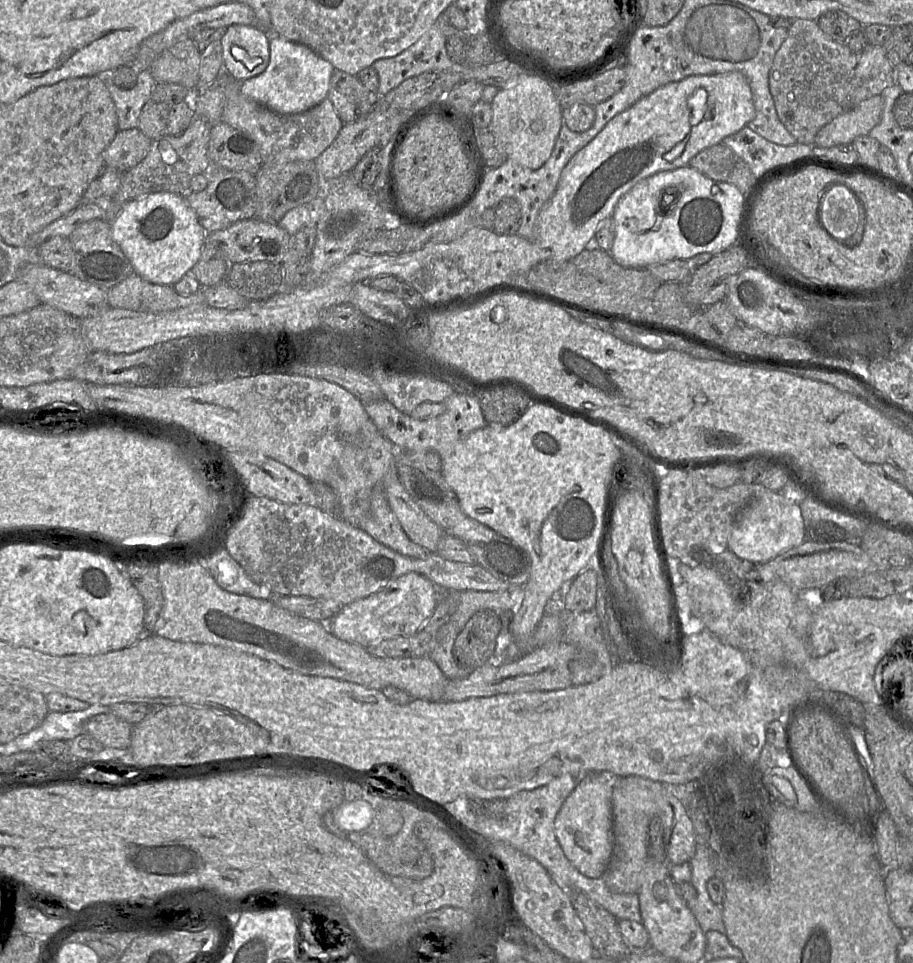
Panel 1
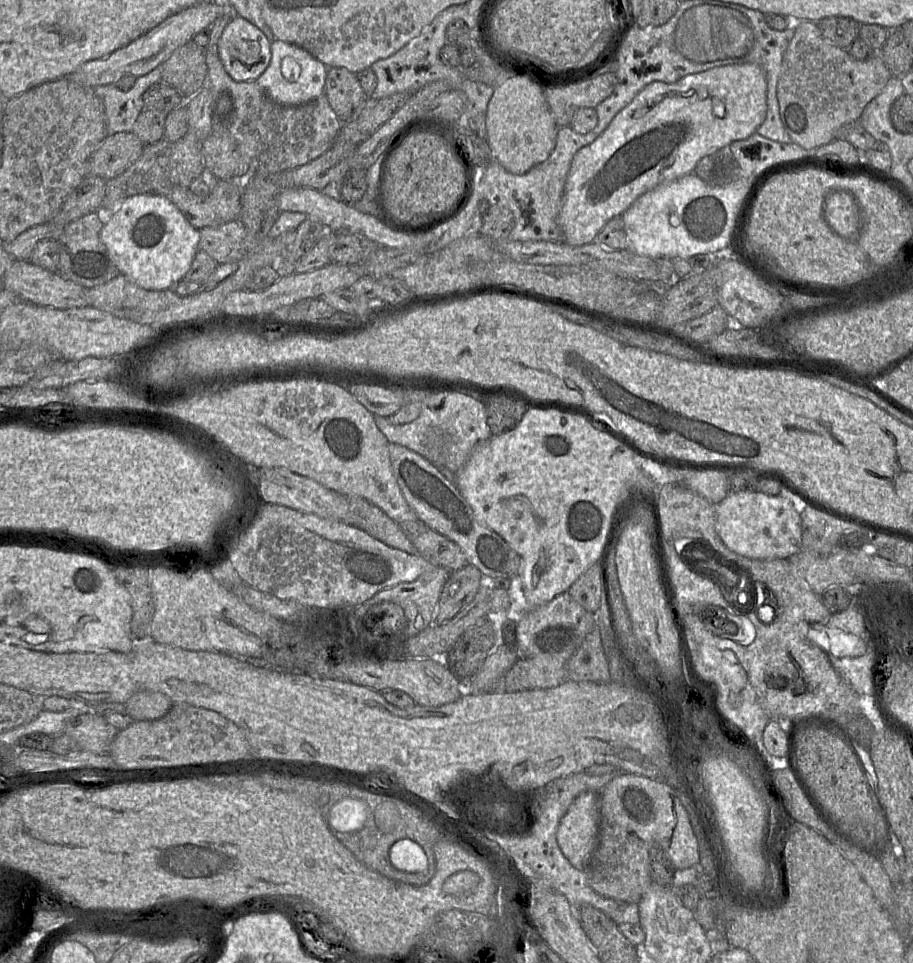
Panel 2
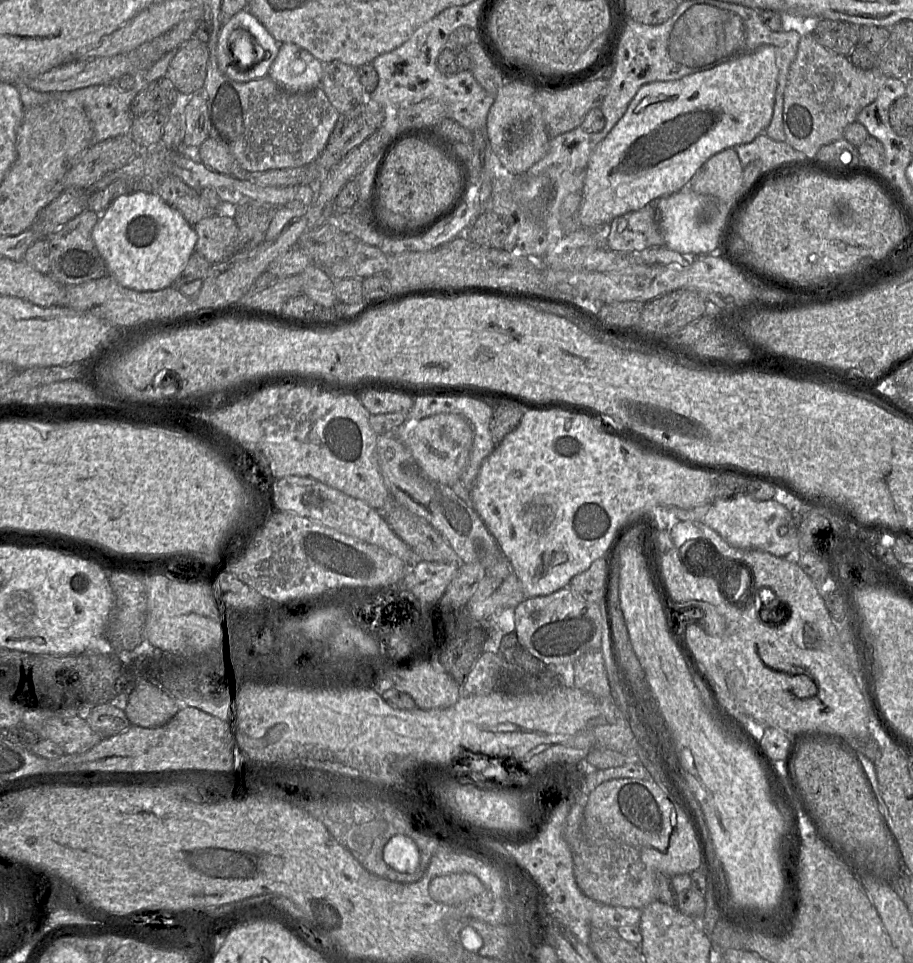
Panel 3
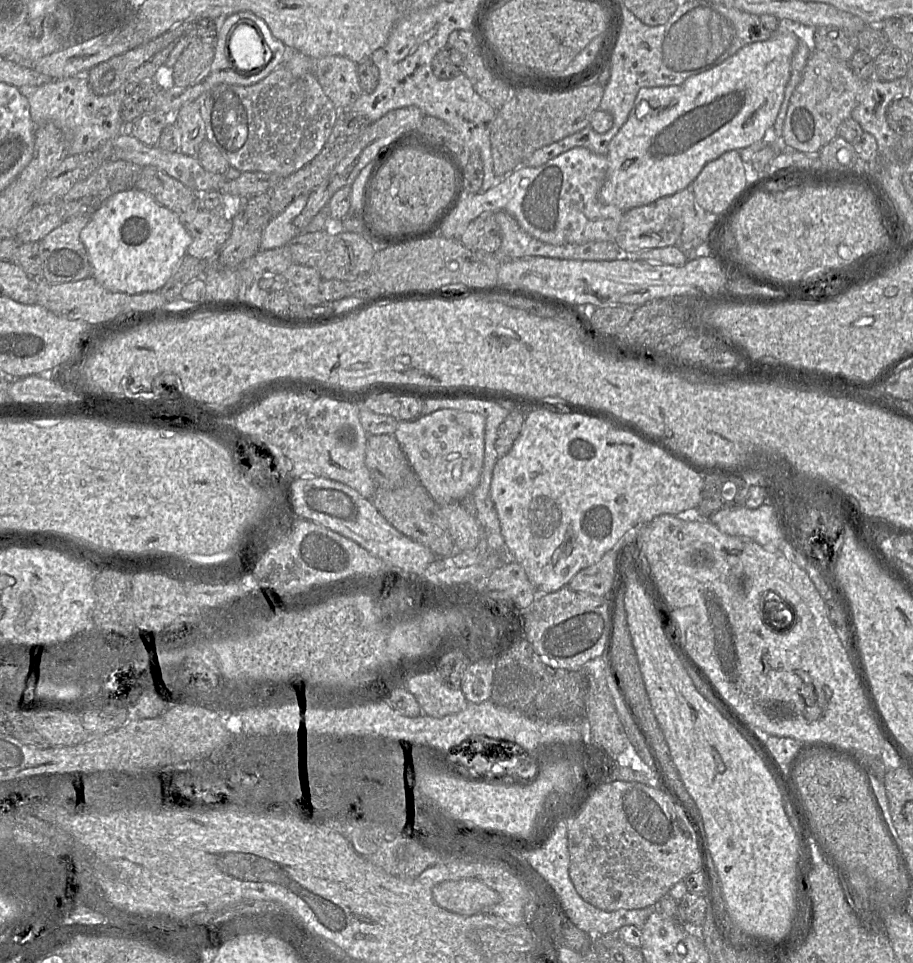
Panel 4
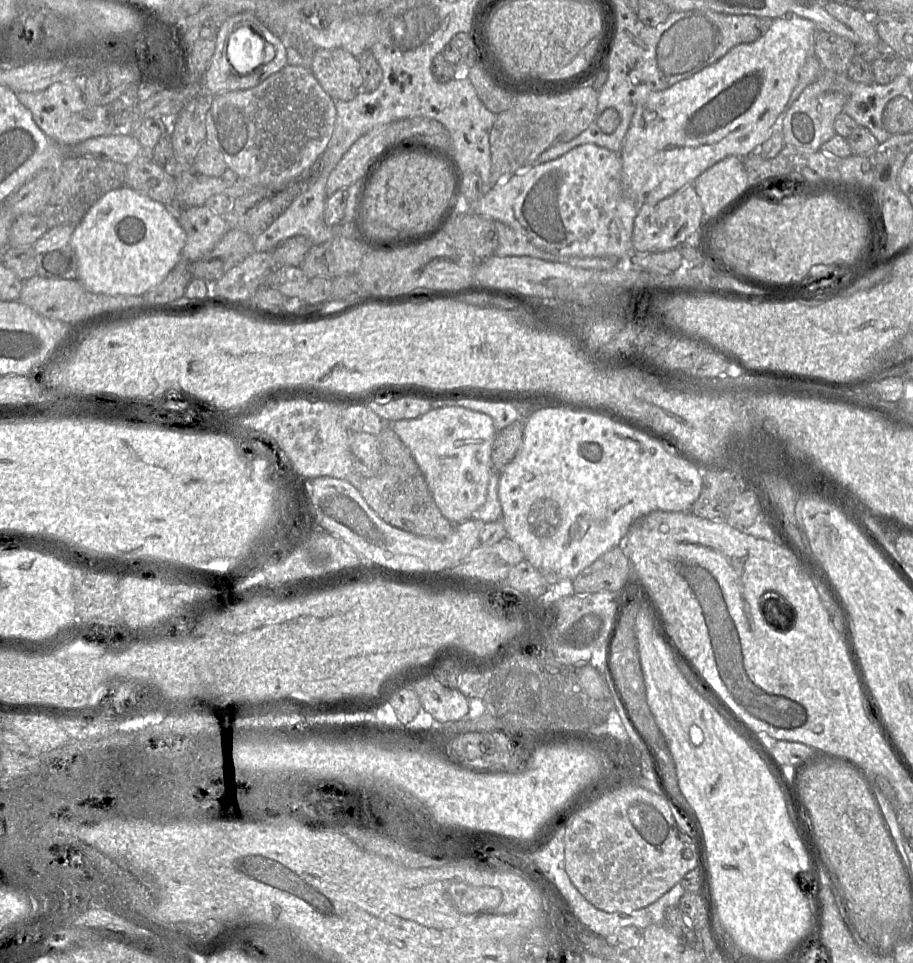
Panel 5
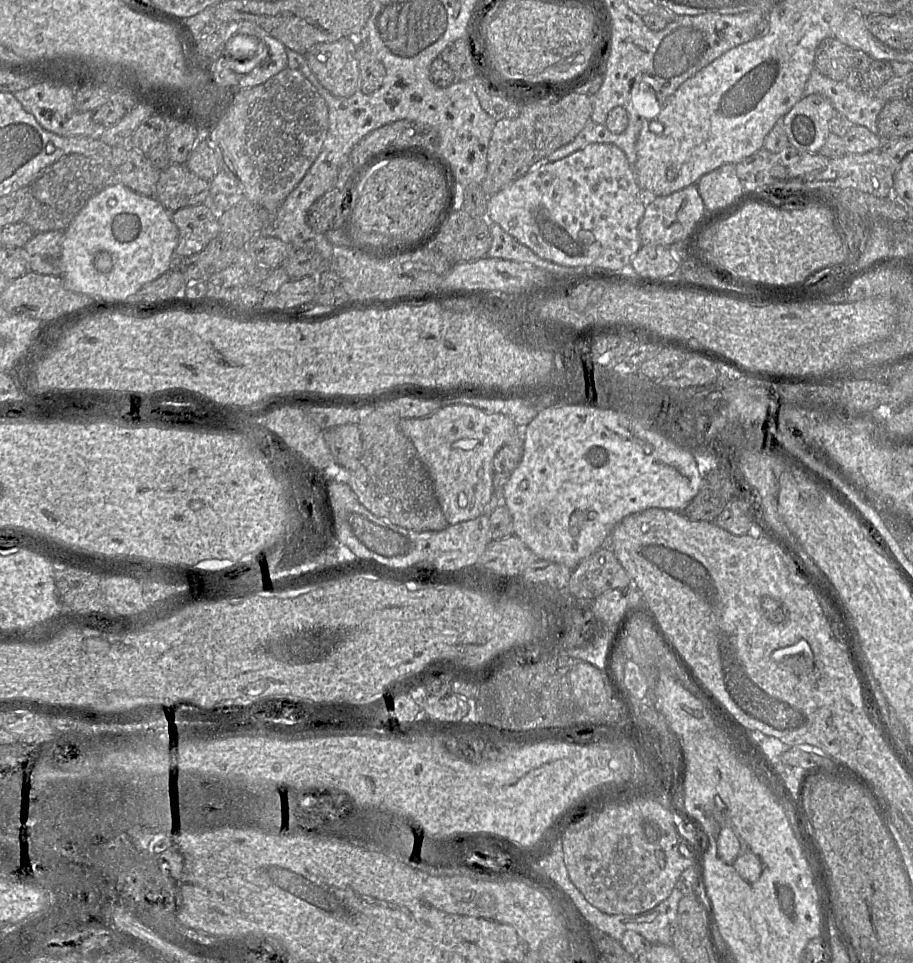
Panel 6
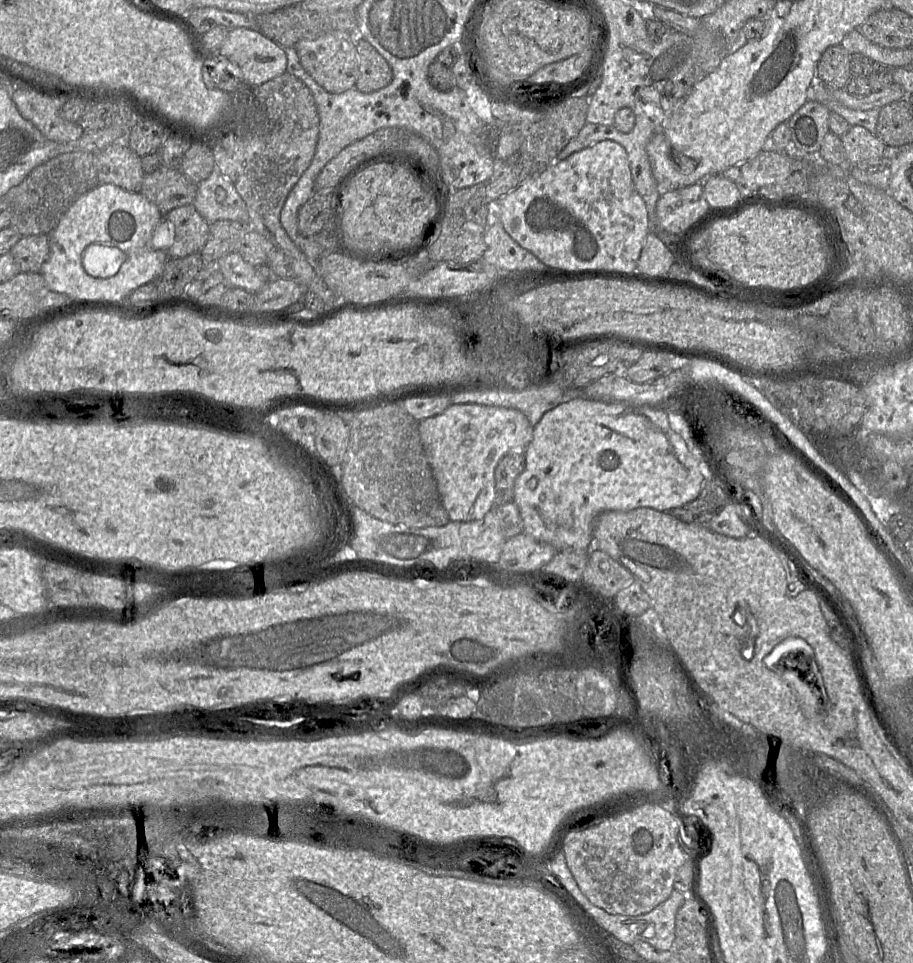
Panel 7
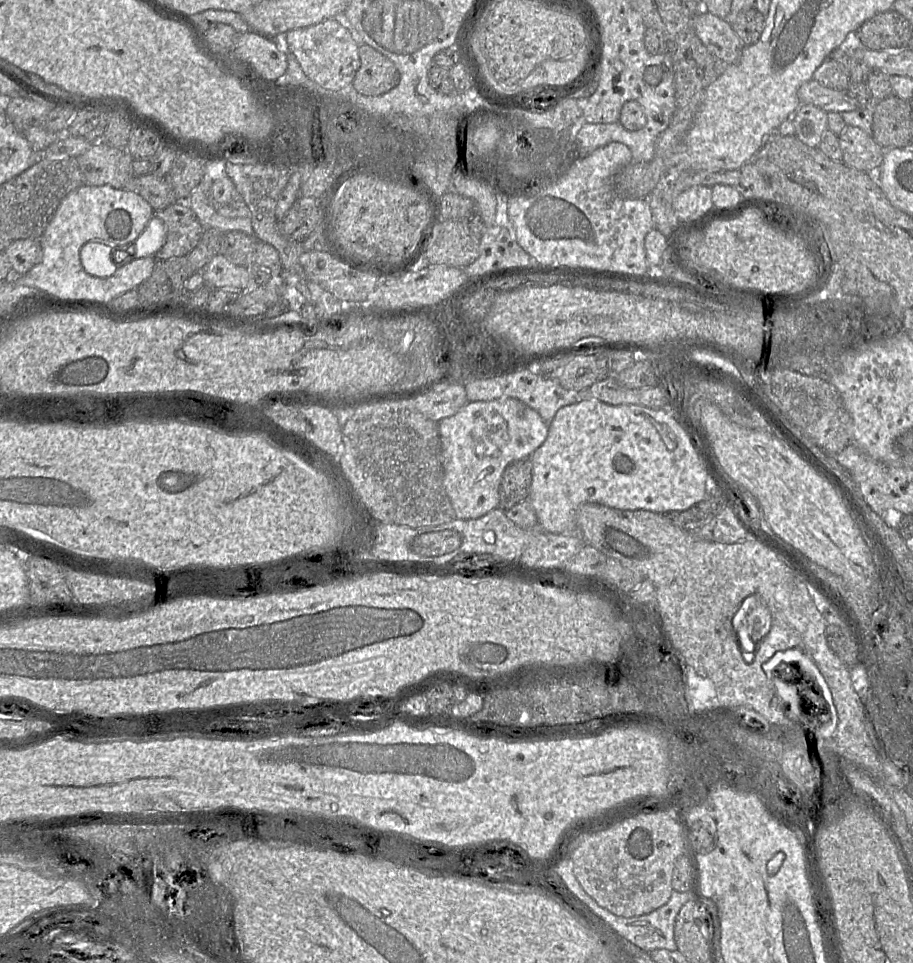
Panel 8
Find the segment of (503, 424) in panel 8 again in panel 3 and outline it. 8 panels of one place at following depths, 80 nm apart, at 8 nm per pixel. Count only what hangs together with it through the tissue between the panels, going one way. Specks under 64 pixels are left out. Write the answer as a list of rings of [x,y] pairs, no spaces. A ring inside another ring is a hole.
[[[441,413],[421,419],[407,434],[403,444],[429,479],[453,486],[468,463],[472,442],[473,430],[466,418],[458,414]]]

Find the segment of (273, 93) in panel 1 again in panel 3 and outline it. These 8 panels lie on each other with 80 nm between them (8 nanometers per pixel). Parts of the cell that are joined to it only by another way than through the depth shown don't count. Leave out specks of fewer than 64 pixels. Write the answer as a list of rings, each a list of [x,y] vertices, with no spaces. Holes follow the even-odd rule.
[[[280,44],[268,76],[289,93],[307,93],[321,87],[323,64],[295,44]]]

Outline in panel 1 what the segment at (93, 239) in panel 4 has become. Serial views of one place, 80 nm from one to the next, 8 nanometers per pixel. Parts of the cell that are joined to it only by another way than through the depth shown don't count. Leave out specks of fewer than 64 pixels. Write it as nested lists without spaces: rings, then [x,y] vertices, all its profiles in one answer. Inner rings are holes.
[[[160,192],[126,202],[111,224],[111,236],[131,262],[135,274],[153,284],[174,286],[198,262],[207,232],[183,196]]]

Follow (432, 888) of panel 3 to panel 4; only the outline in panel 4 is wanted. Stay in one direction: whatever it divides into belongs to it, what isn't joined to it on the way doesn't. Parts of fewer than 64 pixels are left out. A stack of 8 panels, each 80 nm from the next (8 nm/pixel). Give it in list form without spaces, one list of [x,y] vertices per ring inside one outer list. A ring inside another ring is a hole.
[[[475,879],[444,881],[432,891],[441,907],[459,915],[473,915],[499,902],[499,894]]]

